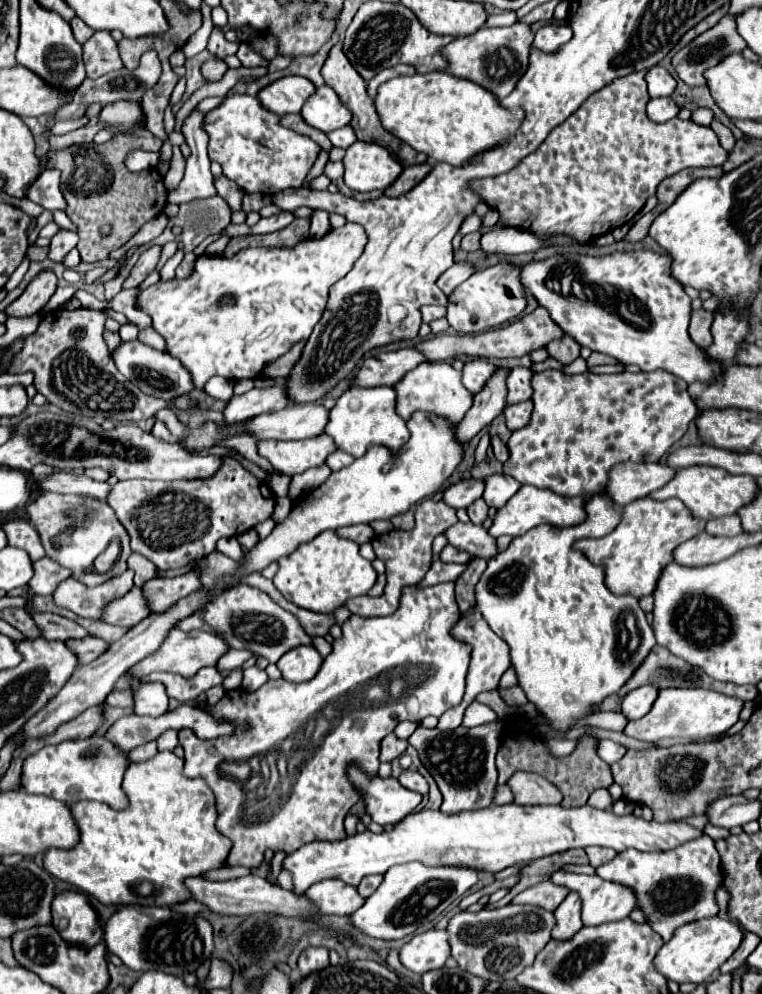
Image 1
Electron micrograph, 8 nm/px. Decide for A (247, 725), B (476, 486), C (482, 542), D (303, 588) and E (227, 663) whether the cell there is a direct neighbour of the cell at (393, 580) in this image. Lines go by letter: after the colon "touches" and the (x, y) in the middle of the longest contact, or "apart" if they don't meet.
A: touches (391, 613)
B: touches (449, 505)
C: touches (448, 526)
D: touches (353, 597)
E: apart

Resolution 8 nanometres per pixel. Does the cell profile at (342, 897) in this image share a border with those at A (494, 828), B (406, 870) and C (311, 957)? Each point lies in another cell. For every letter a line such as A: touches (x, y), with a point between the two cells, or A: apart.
A: touches (331, 877)
B: touches (356, 909)
C: apart

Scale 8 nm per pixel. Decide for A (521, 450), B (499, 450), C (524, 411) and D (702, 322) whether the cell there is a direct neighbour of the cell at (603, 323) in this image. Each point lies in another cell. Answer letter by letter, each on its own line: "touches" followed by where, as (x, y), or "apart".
A: touches (667, 372)
B: apart
C: apart
D: touches (690, 336)

